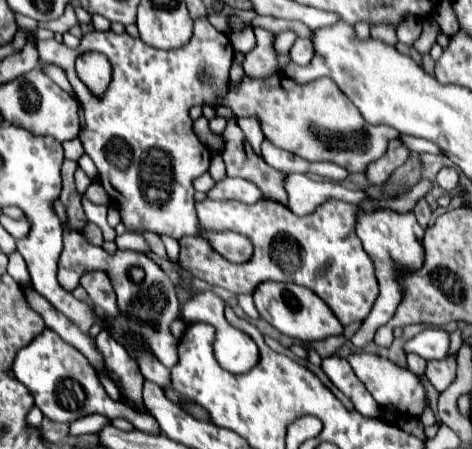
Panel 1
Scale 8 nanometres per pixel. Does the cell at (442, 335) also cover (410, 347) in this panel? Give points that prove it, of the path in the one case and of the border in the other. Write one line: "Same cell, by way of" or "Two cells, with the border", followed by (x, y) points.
Same cell, by way of (426, 338)

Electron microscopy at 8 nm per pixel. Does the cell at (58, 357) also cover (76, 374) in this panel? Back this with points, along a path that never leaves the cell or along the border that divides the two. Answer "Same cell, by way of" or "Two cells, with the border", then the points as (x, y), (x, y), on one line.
Same cell, by way of (60, 370)

